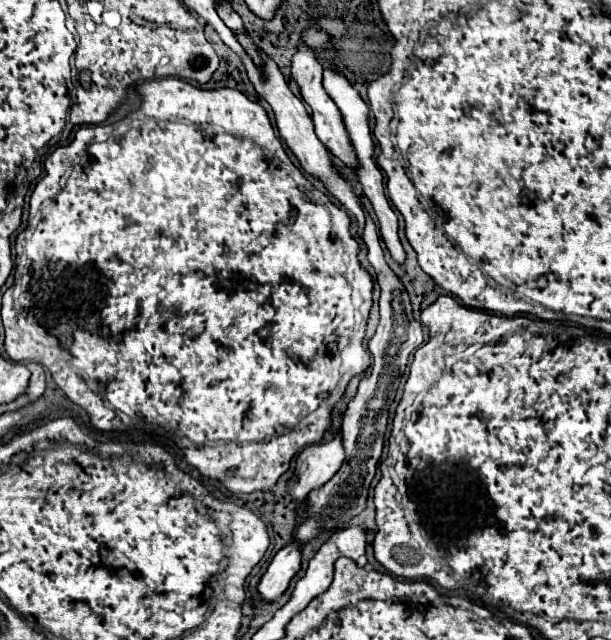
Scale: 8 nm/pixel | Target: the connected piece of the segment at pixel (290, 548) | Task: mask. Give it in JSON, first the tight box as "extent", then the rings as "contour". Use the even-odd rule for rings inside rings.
{"extent":[256,542,300,602],"contour":[[[292,542],[274,556],[266,574],[260,578],[256,588],[260,594],[260,600],[262,602],[278,600],[298,570],[300,570],[300,544]]]}

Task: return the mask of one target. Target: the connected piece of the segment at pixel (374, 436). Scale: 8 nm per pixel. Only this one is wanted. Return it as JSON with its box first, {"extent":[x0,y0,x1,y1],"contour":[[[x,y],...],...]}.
{"extent":[294,210,424,546],"contour":[[[364,210],[366,214],[366,224],[364,224],[364,242],[368,246],[368,260],[374,268],[376,274],[376,282],[382,288],[382,296],[380,296],[380,326],[376,330],[376,334],[370,338],[368,342],[368,350],[372,354],[372,366],[370,366],[370,374],[366,378],[360,380],[356,398],[348,404],[346,416],[344,416],[344,426],[342,426],[342,446],[346,452],[346,458],[340,466],[340,470],[334,474],[334,478],[330,482],[326,482],[320,490],[314,490],[308,498],[308,508],[300,514],[302,522],[294,528],[294,538],[304,546],[310,540],[314,540],[320,534],[334,534],[338,528],[348,526],[352,518],[356,518],[358,514],[362,514],[366,510],[366,500],[368,500],[368,490],[370,490],[370,482],[376,476],[376,468],[380,466],[380,456],[382,456],[382,448],[384,448],[384,434],[386,434],[386,424],[388,424],[388,412],[390,412],[390,404],[396,398],[396,390],[400,386],[402,374],[406,370],[406,362],[410,352],[414,352],[416,348],[420,348],[424,344],[424,334],[422,334],[422,326],[414,320],[412,316],[412,306],[410,306],[410,298],[408,292],[400,280],[400,276],[394,274],[394,270],[386,264],[384,258],[384,250],[380,246],[380,238],[378,238],[378,230],[374,226],[372,216],[368,214],[368,210]]]}

